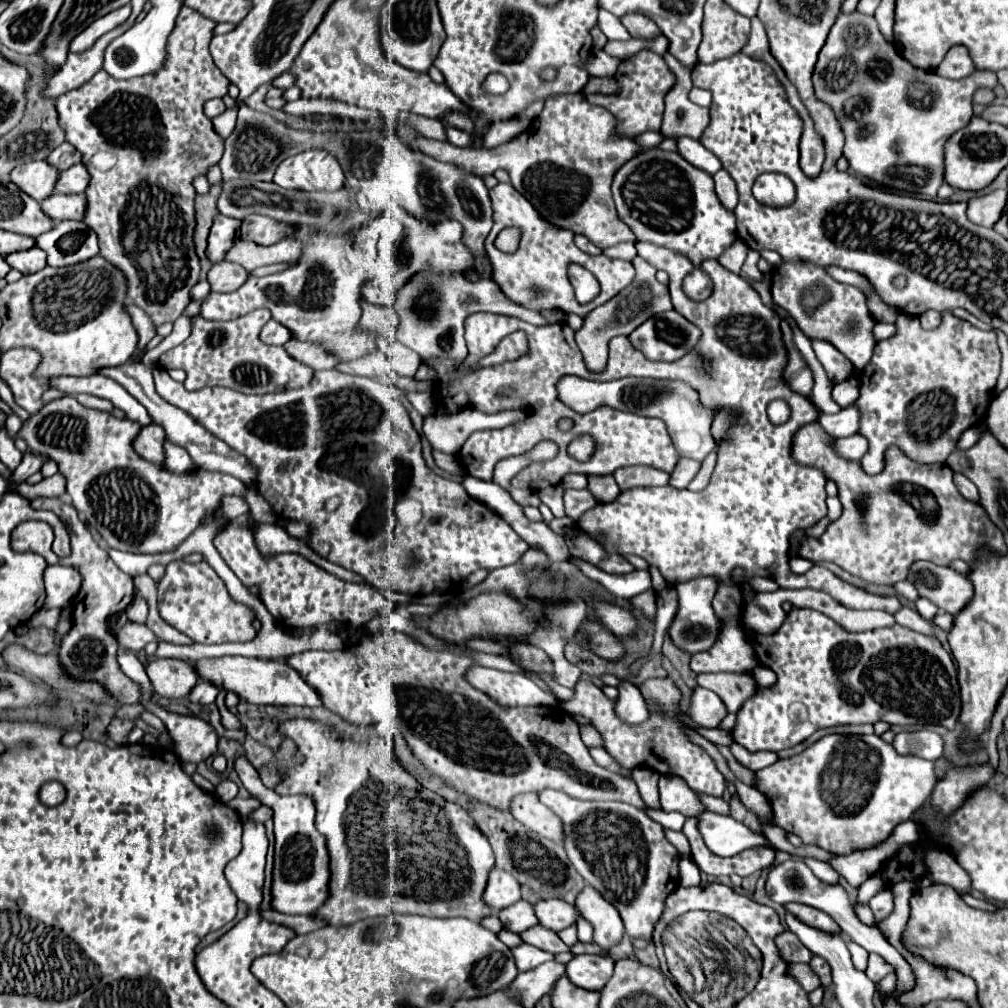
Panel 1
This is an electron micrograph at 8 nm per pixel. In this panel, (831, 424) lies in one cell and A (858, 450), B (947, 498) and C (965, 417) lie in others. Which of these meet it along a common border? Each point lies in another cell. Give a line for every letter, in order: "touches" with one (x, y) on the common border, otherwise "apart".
A: touches (846, 437)
B: touches (825, 431)
C: touches (860, 418)

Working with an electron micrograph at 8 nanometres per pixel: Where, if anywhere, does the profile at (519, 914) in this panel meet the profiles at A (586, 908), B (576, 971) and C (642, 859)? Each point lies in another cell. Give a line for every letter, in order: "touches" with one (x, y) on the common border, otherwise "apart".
A: apart
B: apart
C: apart

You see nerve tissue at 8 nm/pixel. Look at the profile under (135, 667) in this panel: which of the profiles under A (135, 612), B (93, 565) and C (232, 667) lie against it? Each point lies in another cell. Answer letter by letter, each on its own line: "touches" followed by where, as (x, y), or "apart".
A: apart
B: touches (127, 675)
C: apart

